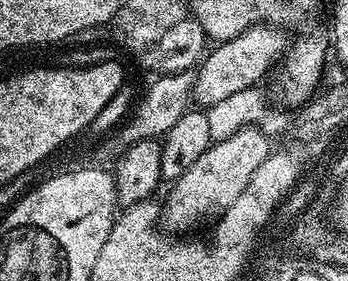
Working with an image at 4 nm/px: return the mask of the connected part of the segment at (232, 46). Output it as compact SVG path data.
M259 23L255 27L245 29L245 33L237 37L224 39L218 45L212 46L193 75L194 102L204 108L209 108L232 93L241 93L241 89L249 89L262 84L267 70L271 66L274 68L282 60L289 46L289 39L283 35L286 34L280 28Z

